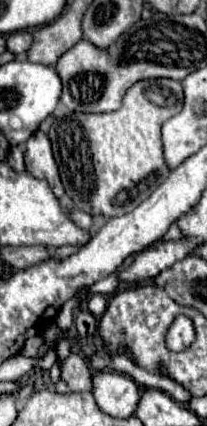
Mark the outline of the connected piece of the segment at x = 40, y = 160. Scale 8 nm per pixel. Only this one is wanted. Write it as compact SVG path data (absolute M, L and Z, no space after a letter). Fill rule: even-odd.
M36 131L28 141L26 141L26 153L24 153L24 163L26 163L26 171L32 173L36 179L44 179L48 181L52 193L56 197L64 195L62 183L60 183L60 175L58 175L58 167L54 163L52 157L52 149L50 149L50 141L42 131Z

